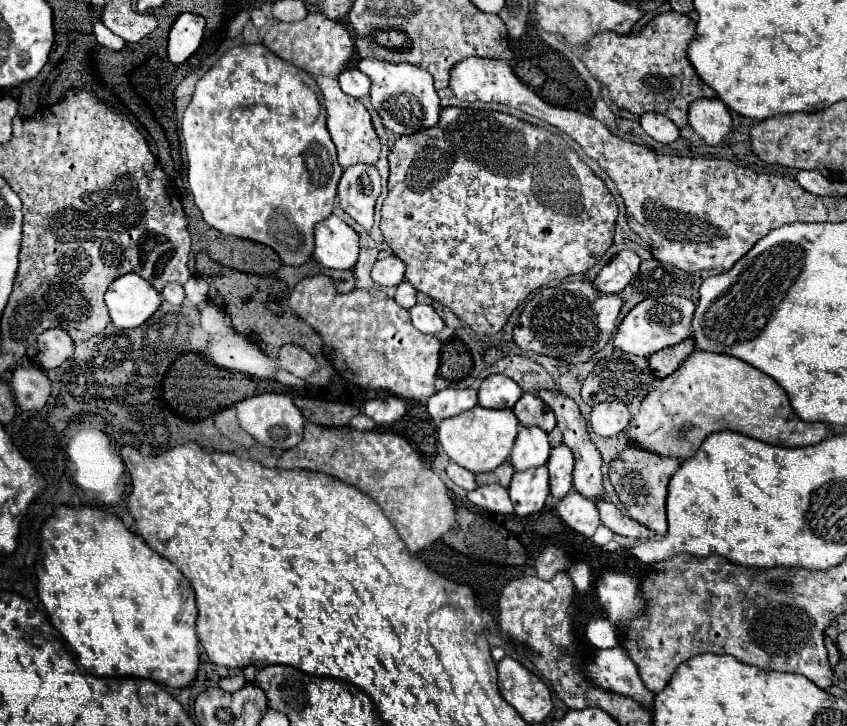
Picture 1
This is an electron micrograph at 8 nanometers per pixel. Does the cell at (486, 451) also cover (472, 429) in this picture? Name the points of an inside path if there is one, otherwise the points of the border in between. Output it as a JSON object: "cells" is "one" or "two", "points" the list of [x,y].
{"cells":"one","points":[[473,444]]}

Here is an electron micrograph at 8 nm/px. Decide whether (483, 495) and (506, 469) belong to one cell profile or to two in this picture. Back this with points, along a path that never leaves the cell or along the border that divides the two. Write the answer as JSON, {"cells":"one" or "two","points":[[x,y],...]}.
{"cells":"two","points":[[477,486],[497,484],[508,489]]}

